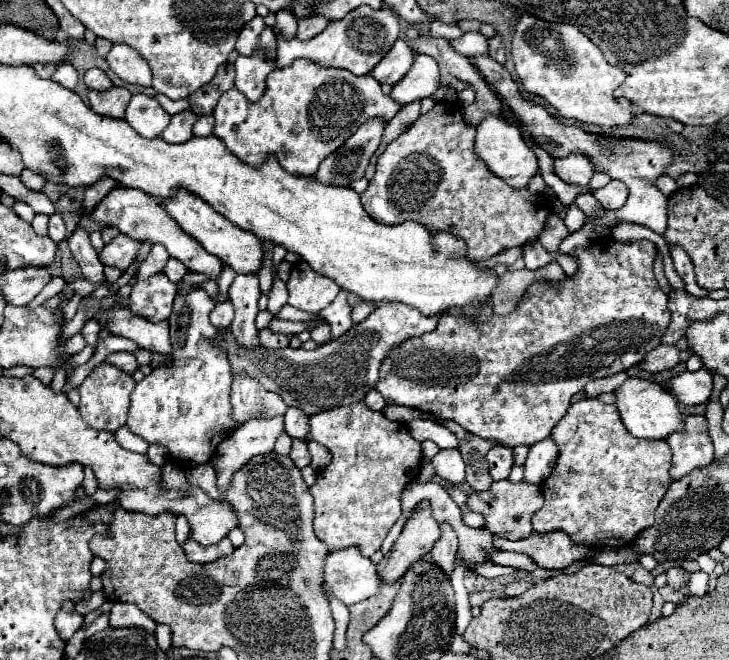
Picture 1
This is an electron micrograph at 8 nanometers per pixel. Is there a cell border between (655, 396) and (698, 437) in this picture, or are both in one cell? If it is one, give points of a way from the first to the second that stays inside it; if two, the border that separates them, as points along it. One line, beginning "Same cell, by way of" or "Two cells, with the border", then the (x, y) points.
Two cells, with the border (666, 440), (666, 438), (671, 433), (683, 430), (682, 420), (684, 415)

